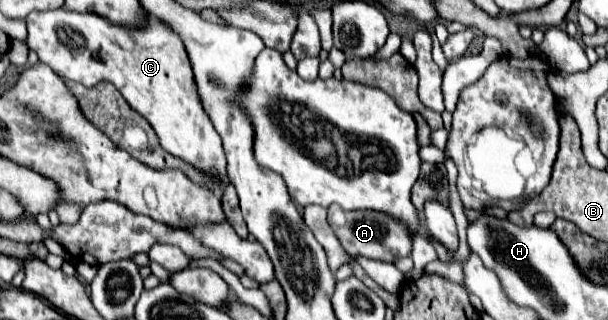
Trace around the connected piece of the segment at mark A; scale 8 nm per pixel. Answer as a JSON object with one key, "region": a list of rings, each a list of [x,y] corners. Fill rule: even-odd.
{"region":[[[333,204],[329,208],[329,224],[343,248],[353,256],[361,254],[367,258],[393,262],[397,256],[411,254],[411,236],[407,236],[407,228],[403,228],[403,224],[395,224],[389,216],[379,216],[379,212],[347,212]]]}

